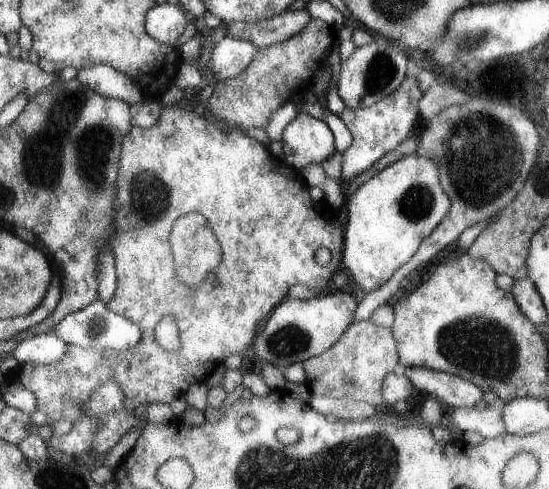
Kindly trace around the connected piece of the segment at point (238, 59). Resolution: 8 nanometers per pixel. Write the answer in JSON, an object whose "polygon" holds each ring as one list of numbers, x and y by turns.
{"polygon":[[225,36,213,45,213,51,209,55,209,63,213,68,209,75,217,77,218,82,237,77,256,57,257,50,258,47,253,42]]}

